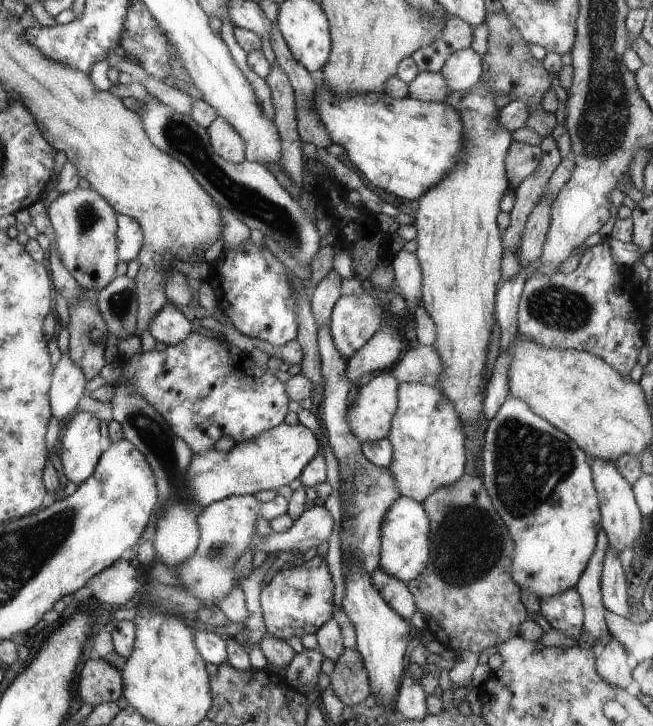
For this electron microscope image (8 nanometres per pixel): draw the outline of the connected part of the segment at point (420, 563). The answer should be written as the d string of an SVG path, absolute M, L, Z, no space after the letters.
M400 497L388 508L382 530L382 555L379 560L380 570L388 576L396 577L407 583L422 574L431 559L431 517L420 501Z

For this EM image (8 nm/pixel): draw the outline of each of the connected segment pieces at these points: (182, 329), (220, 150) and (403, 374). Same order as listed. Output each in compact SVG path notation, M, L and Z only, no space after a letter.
M170 301L154 316L150 332L158 342L166 346L176 346L191 335L192 323Z
M216 118L206 129L214 152L232 164L246 160L246 141L230 121Z
M420 345L418 348L406 349L388 372L399 380L399 384L420 383L438 384L442 378L442 360L438 358L438 350L432 345Z

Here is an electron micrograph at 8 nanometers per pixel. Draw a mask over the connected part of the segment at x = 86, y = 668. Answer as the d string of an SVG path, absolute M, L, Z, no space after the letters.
M89 655L77 680L78 694L83 702L96 706L116 703L123 694L121 671L105 659Z

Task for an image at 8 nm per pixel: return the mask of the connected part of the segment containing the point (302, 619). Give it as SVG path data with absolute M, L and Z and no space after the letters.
M315 556L300 566L280 570L260 591L260 604L267 634L284 641L316 634L335 615L334 583L325 557Z

